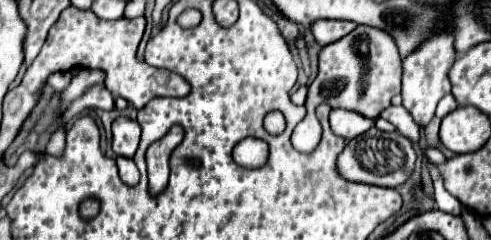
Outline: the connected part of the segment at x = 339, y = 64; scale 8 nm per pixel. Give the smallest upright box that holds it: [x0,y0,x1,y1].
[306,26,402,120]

